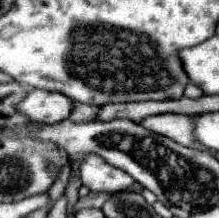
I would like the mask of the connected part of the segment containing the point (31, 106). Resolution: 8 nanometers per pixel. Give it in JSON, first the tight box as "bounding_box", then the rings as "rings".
{"bounding_box":[16,89,72,123],"rings":[[[32,89],[20,103],[16,103],[18,113],[36,123],[62,121],[72,111],[72,101],[62,93]]]}

